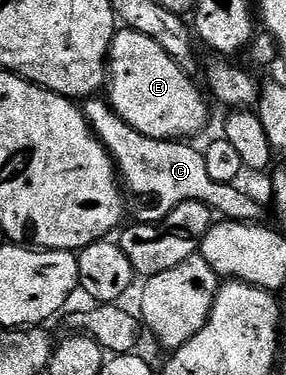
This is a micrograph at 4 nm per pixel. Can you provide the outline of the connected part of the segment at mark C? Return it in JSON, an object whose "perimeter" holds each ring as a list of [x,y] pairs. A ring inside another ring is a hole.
{"perimeter":[[[92,96],[82,103],[81,109],[93,133],[111,153],[115,169],[128,195],[136,194],[148,202],[146,221],[160,222],[177,204],[204,202],[216,215],[233,222],[255,222],[259,206],[251,194],[238,190],[238,185],[218,183],[209,176],[205,154],[197,151],[187,140],[150,138],[137,128],[125,124],[121,116],[102,97]]]}

